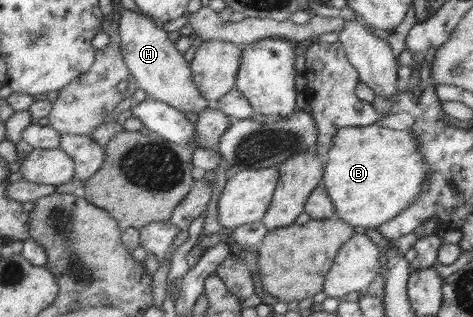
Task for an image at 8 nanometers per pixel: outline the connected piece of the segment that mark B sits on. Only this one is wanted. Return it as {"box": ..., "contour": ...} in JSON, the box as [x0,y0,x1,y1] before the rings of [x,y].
{"box":[323,124,429,229],"contour":[[[381,124],[357,128],[339,129],[328,151],[328,161],[323,167],[326,191],[335,207],[335,216],[349,225],[377,229],[385,221],[397,217],[411,206],[422,193],[423,181],[427,179],[429,162],[421,155],[420,141],[412,129],[389,129]]]}

